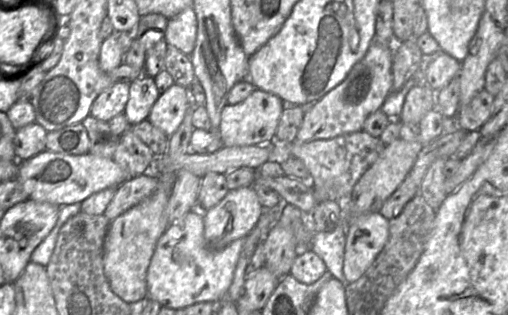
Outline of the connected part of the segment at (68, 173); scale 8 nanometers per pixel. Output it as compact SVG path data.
M44 150L30 159L19 161L16 180L22 185L28 199L56 206L81 203L94 193L109 187L118 187L125 180L123 169L112 159L91 153L69 155Z

